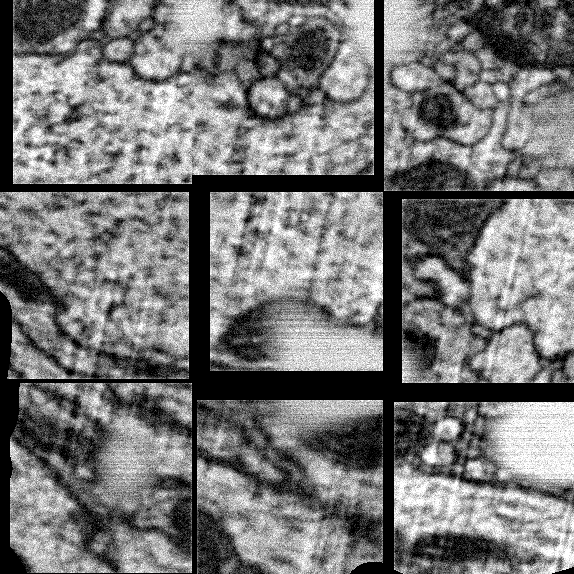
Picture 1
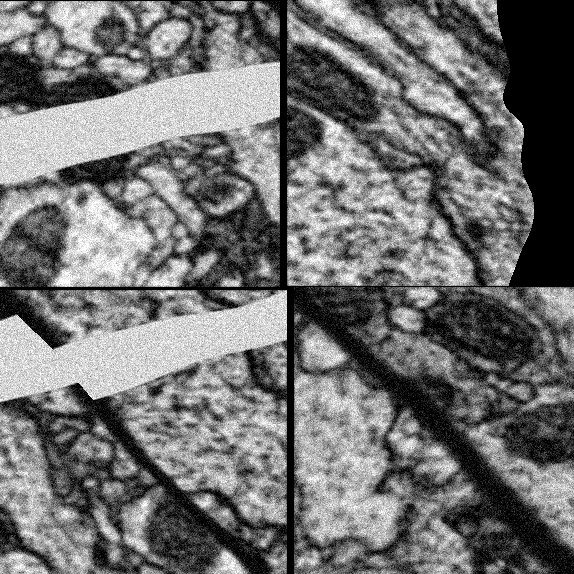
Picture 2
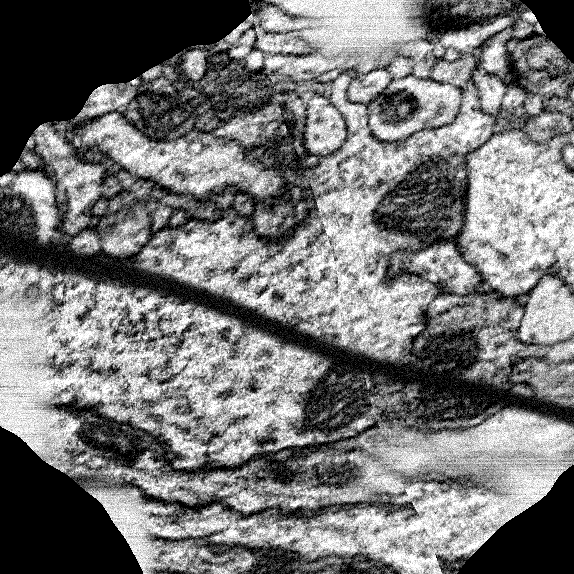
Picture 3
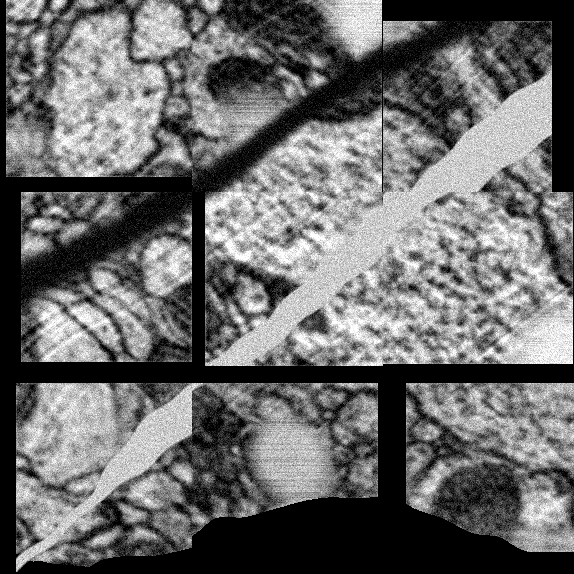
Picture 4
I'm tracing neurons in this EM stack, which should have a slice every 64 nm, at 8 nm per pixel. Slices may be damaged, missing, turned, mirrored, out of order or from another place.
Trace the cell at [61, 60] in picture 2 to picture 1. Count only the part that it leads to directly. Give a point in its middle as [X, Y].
[447, 71]

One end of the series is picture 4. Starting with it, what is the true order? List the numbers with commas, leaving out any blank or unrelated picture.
4, 1, 3, 2

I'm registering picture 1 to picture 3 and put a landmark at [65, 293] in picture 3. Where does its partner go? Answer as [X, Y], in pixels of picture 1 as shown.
[39, 135]

